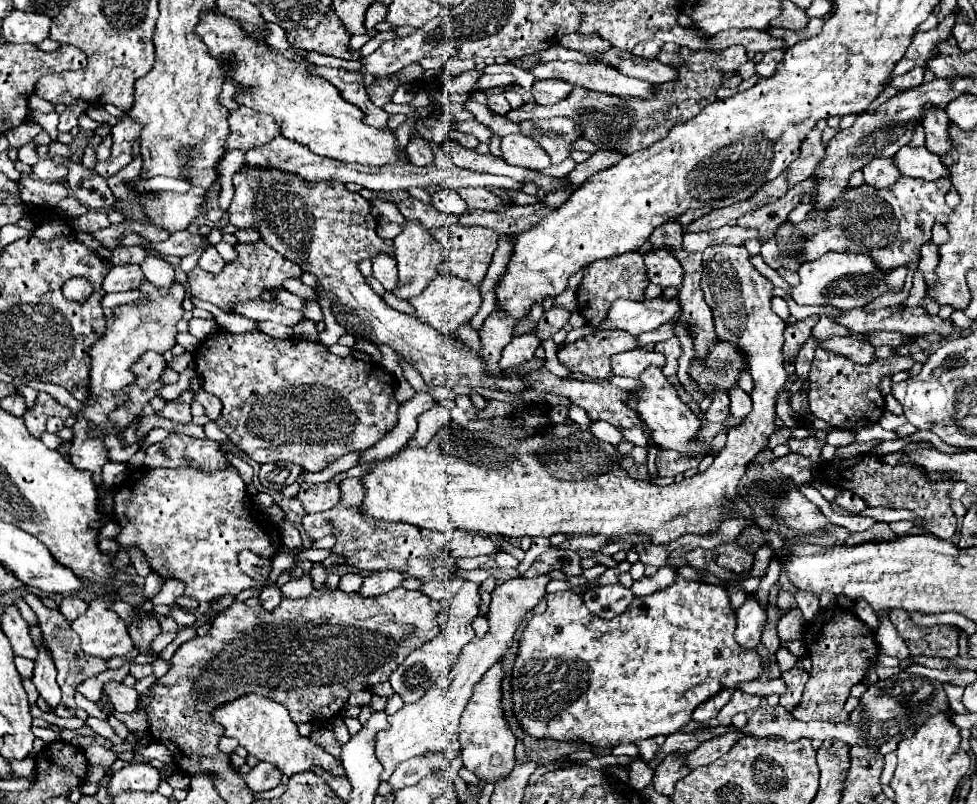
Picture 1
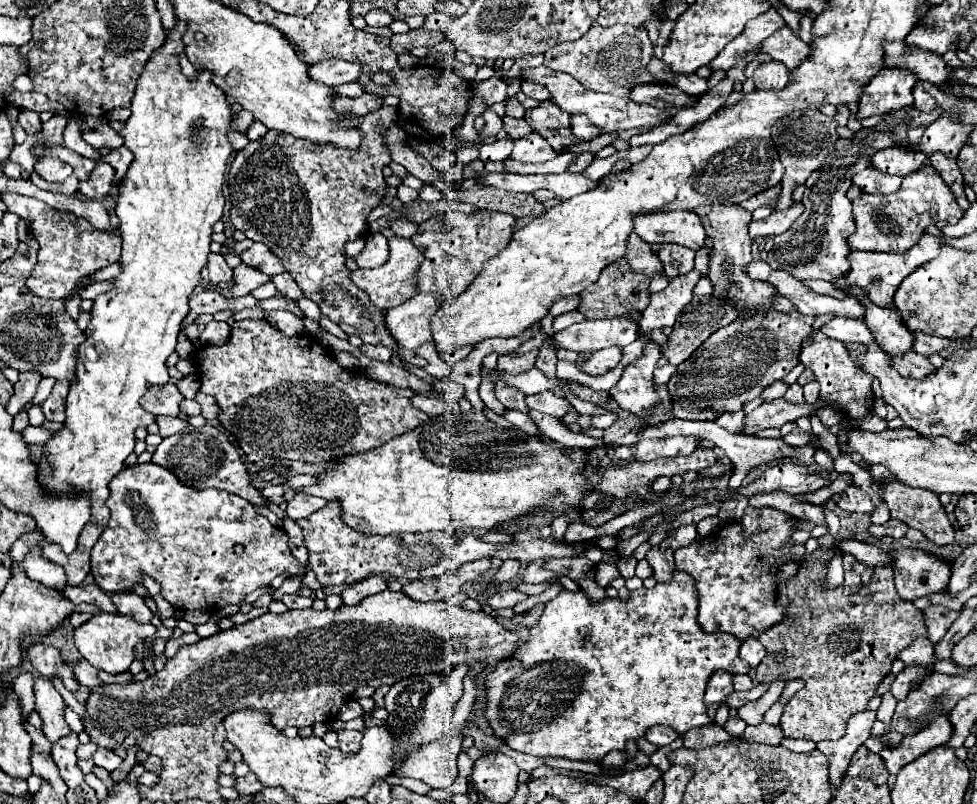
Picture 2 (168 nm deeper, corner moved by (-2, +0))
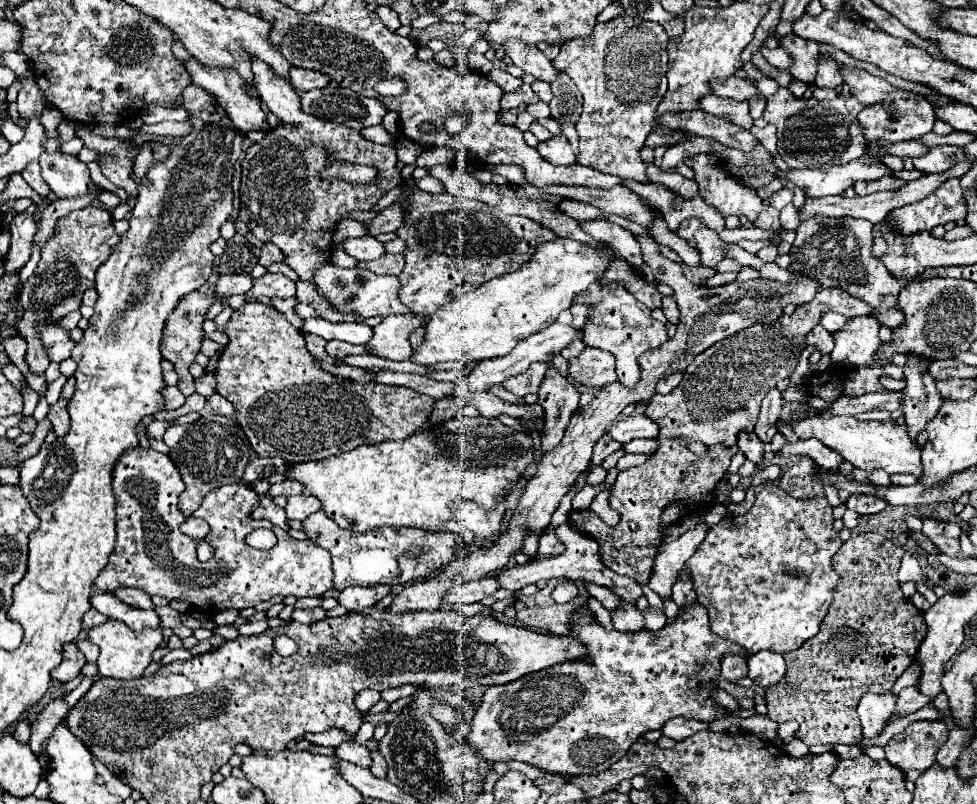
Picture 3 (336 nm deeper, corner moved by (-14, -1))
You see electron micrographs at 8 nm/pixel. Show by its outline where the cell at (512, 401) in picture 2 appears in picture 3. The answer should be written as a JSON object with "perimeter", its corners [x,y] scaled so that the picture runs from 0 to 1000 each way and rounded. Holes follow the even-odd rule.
{"perimeter":[[[545,451],[536,464],[518,471],[514,479],[518,486],[522,486],[530,494],[536,494],[540,489],[551,489],[551,481],[557,471],[559,459],[561,459],[561,451]]]}

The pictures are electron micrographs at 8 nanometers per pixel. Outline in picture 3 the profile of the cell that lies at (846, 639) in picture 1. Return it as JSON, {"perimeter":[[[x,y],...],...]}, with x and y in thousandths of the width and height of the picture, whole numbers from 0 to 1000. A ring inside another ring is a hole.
{"perimeter":[[[880,663],[868,670],[854,690],[854,708],[860,715],[860,728],[854,738],[854,750],[839,777],[839,787],[827,795],[817,810],[802,815],[807,835],[802,845],[784,859],[786,892],[794,899],[817,897],[817,919],[825,927],[876,927],[882,922],[882,902],[876,887],[878,872],[884,862],[905,862],[913,857],[917,845],[938,820],[940,805],[948,792],[948,775],[944,760],[923,740],[919,725],[919,708],[925,683],[899,663]]]}

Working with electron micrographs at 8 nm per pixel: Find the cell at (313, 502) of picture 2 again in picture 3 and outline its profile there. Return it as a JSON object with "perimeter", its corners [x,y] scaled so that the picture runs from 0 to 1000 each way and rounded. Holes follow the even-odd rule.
{"perimeter":[[[299,616],[295,618],[295,626],[293,626],[293,641],[295,646],[305,646],[305,648],[311,648],[315,641],[328,636],[328,623],[319,616]]]}

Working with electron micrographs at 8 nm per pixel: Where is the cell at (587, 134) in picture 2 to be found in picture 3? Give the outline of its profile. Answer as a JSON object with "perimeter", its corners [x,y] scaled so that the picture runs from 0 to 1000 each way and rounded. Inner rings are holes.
{"perimeter":[[[633,21],[633,24],[626,24],[626,26],[620,26],[620,29],[610,29],[608,39],[600,46],[592,46],[592,49],[585,49],[581,53],[577,53],[573,58],[573,68],[567,73],[567,83],[581,91],[585,96],[585,101],[590,103],[590,108],[594,111],[594,116],[598,118],[598,138],[596,143],[592,146],[590,150],[590,163],[594,168],[594,190],[592,190],[592,203],[598,205],[598,208],[606,208],[614,215],[624,215],[624,218],[633,218],[637,223],[647,223],[647,225],[653,225],[653,228],[665,228],[663,218],[661,218],[661,205],[655,195],[655,185],[659,183],[659,175],[663,170],[663,165],[667,163],[667,155],[669,155],[669,141],[671,141],[671,133],[673,128],[678,126],[680,121],[680,113],[682,113],[682,81],[684,81],[684,63],[682,63],[682,53],[684,53],[684,44],[682,39],[673,31],[673,29],[667,29],[667,26],[659,26],[657,21]]]}

